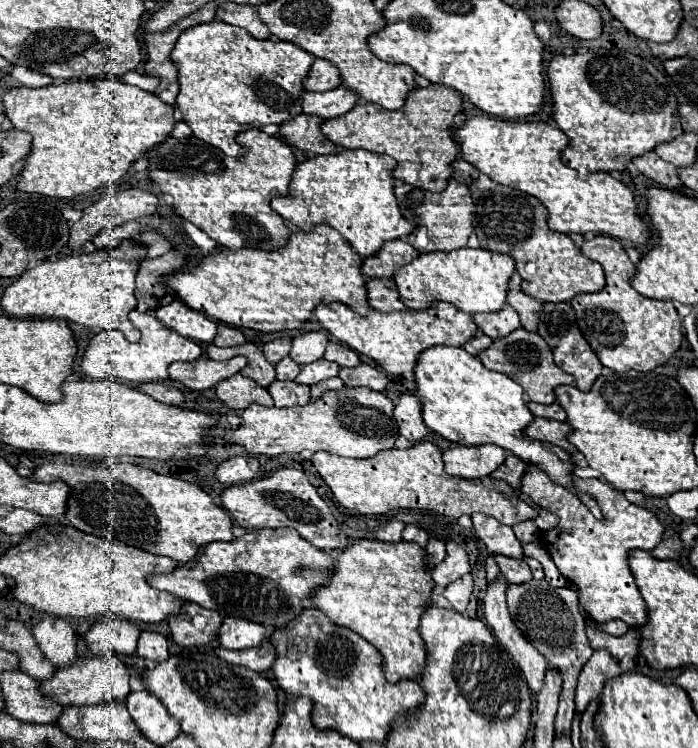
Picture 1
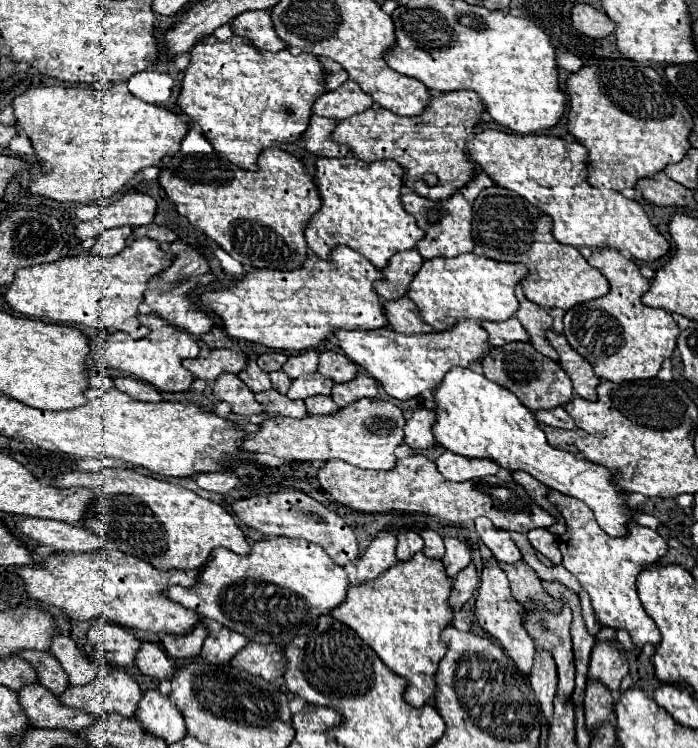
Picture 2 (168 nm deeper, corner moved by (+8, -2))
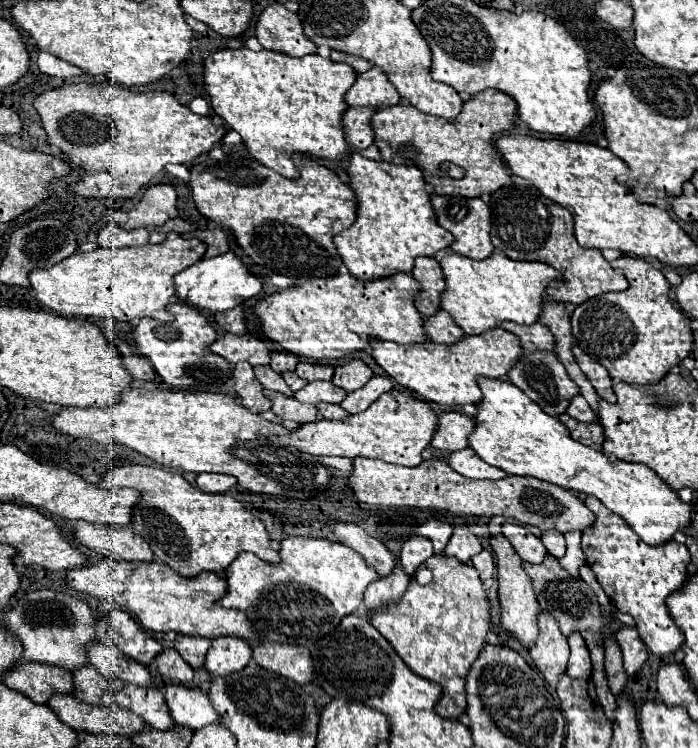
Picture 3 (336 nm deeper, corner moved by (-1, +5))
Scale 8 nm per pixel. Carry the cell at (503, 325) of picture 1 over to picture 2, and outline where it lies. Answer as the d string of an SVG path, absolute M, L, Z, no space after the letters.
M515 316L507 318L503 322L481 322L481 328L487 330L491 346L503 346L513 340L523 340L523 342L529 340L527 332L523 330L521 322Z

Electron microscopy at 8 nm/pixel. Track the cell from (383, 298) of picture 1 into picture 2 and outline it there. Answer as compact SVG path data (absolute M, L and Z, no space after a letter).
M405 296L399 300L383 300L383 312L387 314L389 326L397 332L403 334L433 332L433 328L421 320L415 304L411 304L411 300Z

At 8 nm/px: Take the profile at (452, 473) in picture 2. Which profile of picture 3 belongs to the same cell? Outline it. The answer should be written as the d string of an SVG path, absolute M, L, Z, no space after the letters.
M462 449L462 451L450 453L448 463L454 471L462 473L468 479L504 479L506 477L506 473L502 469L496 469L496 467L488 465L486 461L482 461L480 457L476 457L476 453L472 449Z

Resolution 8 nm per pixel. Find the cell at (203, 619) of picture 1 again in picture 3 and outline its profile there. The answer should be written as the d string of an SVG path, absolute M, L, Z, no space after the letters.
M176 635L176 641L174 641L174 647L176 651L182 655L182 659L198 669L204 665L204 659L206 659L206 653L208 653L208 647L210 647L210 641L204 639L204 637L188 637L188 635Z

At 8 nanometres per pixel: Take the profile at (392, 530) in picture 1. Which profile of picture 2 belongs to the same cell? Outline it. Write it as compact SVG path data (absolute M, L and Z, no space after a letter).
M379 532L371 540L367 552L357 562L357 582L375 578L381 572L385 572L391 564L395 564L397 562L395 546L397 546L395 534L391 534L391 532Z

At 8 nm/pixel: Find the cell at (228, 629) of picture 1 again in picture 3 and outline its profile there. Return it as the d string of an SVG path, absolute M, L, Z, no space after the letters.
M218 637L212 641L204 667L212 677L228 677L242 671L250 659L252 649L246 641L240 641L238 637Z

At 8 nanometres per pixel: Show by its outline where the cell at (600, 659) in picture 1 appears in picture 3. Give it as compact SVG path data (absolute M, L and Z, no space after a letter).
M624 627L616 633L616 641L618 645L622 647L622 653L624 653L624 667L626 667L626 673L628 675L634 675L642 663L648 659L648 651L644 653L644 643L638 635L638 629L636 627Z

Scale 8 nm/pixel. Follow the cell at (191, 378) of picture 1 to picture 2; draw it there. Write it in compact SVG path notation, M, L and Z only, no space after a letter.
M211 350L205 358L183 360L183 368L187 368L197 380L217 380L225 372L241 372L245 368L245 354L235 350Z

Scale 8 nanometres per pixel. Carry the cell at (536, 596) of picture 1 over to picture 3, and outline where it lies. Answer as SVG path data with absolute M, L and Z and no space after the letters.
M572 633L568 637L568 643L570 643L570 659L568 659L566 673L570 677L588 679L592 675L592 663L590 663L590 653L584 645L584 639L580 637L580 633Z

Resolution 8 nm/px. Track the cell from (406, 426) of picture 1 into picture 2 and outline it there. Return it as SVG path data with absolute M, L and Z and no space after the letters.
M417 408L411 412L411 418L407 418L403 432L405 432L405 444L413 450L419 448L431 448L435 444L435 438L431 436L431 424L435 420L435 414L425 408Z

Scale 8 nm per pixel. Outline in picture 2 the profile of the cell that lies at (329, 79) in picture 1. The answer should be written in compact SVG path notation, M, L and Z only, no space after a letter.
M319 58L319 62L323 64L323 84L327 90L335 90L347 80L347 72L337 62L329 58Z

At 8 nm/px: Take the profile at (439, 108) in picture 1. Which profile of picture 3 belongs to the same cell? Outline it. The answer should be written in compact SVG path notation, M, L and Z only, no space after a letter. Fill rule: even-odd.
M488 89L474 95L470 101L464 101L462 113L452 121L426 115L412 105L400 103L396 107L378 109L372 125L376 125L376 145L380 147L384 161L418 167L428 177L438 179L436 183L442 187L442 193L480 197L482 193L494 193L500 187L512 183L510 171L504 165L494 141L500 133L506 133L514 127L516 115L518 107L510 95ZM440 163L460 165L466 169L466 175L462 179L440 177Z

